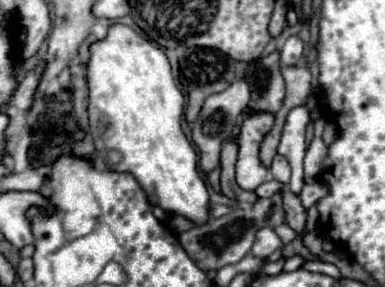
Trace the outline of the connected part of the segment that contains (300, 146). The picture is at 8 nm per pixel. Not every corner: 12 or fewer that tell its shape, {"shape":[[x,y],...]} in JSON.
{"shape":[[292,109],[277,153],[291,165],[289,189],[305,184],[305,133],[311,112]]}

